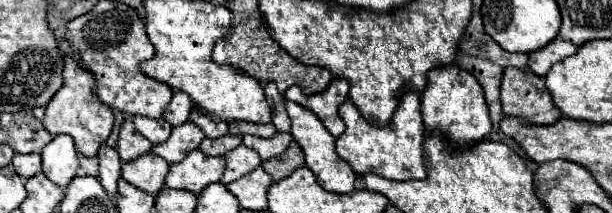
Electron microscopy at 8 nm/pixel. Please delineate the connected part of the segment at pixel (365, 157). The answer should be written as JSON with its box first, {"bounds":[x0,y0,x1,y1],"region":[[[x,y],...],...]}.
{"bounds":[336,93,424,179],"region":[[[404,93],[400,99],[398,109],[394,111],[388,125],[378,127],[370,125],[360,111],[354,107],[354,103],[346,101],[338,107],[338,113],[342,121],[346,123],[346,131],[336,139],[336,153],[356,171],[356,173],[376,173],[386,179],[424,179],[424,159],[422,159],[422,141],[424,141],[424,123],[420,113],[420,95],[418,93]]]}

